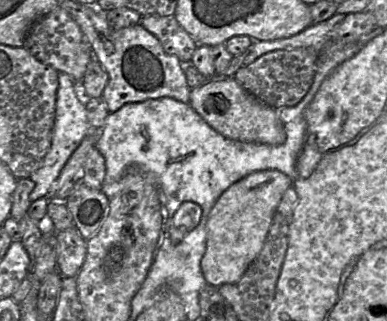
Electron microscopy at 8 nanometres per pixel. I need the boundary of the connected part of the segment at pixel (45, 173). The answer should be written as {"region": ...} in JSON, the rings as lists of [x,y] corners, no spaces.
{"region":[[[59,72],[58,80],[59,86],[57,91],[51,147],[40,167],[29,177],[35,183],[34,189],[29,195],[30,202],[48,196],[52,184],[58,178],[64,165],[67,163],[76,148],[80,145],[82,140],[91,132],[85,106],[85,94],[83,91],[75,92],[74,80],[66,73]]]}

